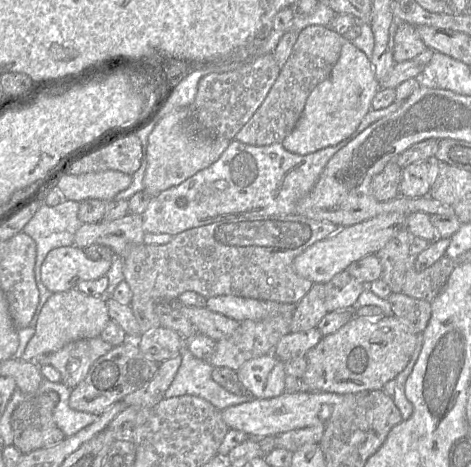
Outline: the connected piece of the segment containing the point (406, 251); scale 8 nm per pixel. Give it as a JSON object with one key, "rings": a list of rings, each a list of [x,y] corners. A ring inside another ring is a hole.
{"rings":[[[401,229],[382,249],[375,253],[382,265],[380,278],[388,284],[393,293],[401,293],[418,300],[432,302],[442,291],[455,267],[454,260],[443,256],[423,271],[415,269],[416,258],[430,246],[430,243],[406,229]]]}

